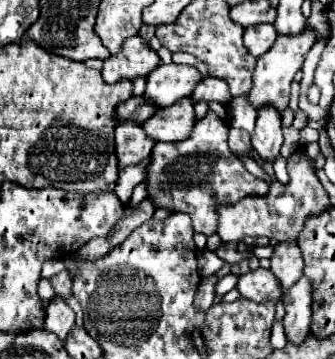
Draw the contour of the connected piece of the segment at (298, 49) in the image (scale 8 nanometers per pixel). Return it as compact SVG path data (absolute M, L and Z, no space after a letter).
M310 27L304 33L300 33L300 35L278 35L278 39L272 45L272 49L266 51L262 57L258 57L256 69L254 69L254 77L252 77L252 89L248 91L248 99L250 99L254 109L272 105L272 107L276 107L282 113L288 107L290 85L292 85L294 73L302 67L304 55L314 45L314 37L316 35L314 35L314 31Z

